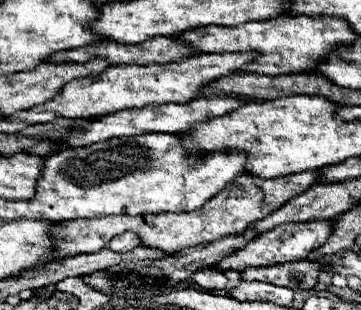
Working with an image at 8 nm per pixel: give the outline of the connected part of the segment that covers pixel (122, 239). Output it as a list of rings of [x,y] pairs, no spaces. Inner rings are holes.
[[[119,234],[109,242],[109,250],[113,252],[131,252],[139,246],[139,238],[135,238],[135,234]]]

